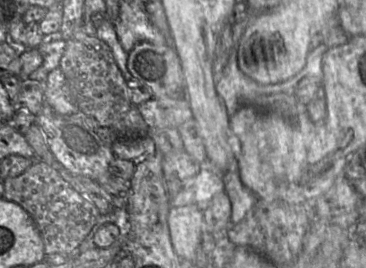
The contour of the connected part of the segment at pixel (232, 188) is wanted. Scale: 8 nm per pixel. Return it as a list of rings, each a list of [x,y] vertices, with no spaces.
[[[229,170],[222,174],[222,179],[231,202],[231,222],[236,225],[259,198],[241,182],[238,171]]]

